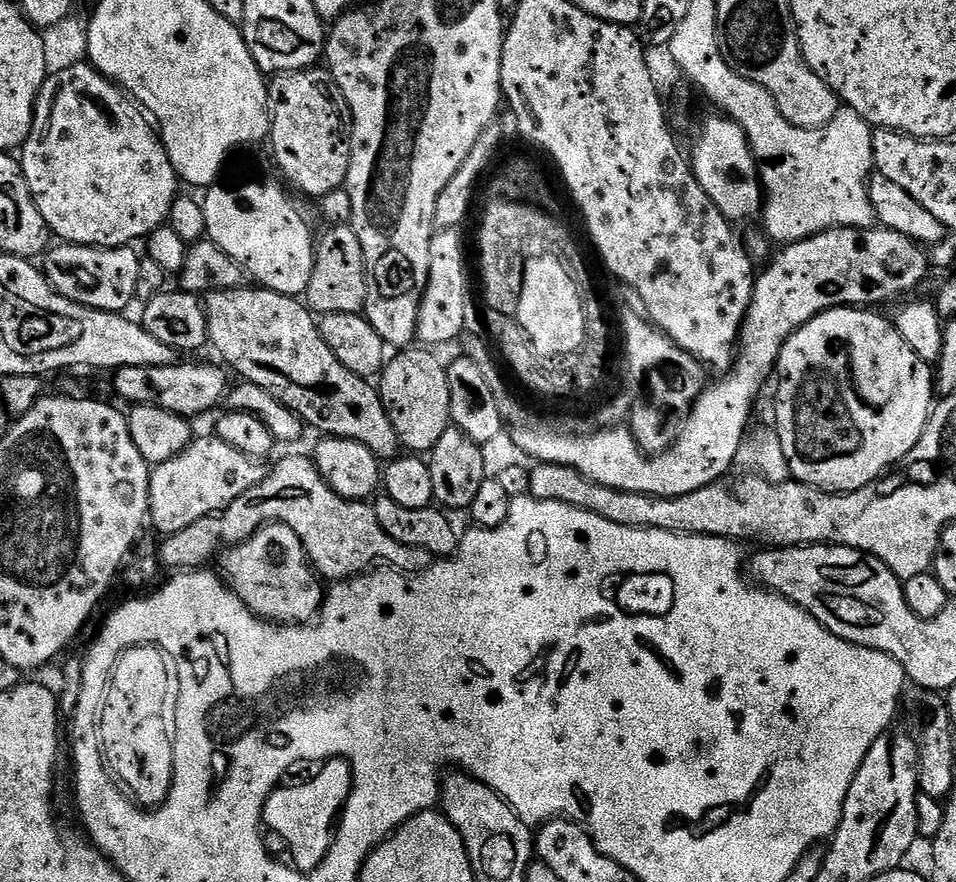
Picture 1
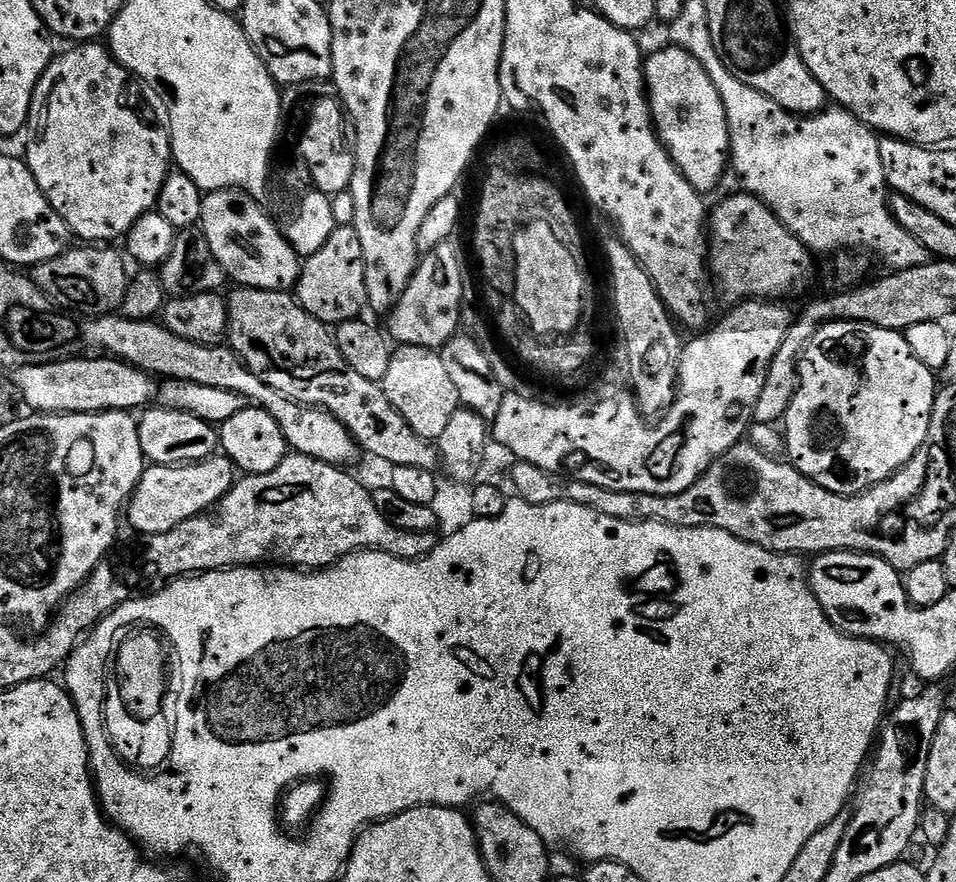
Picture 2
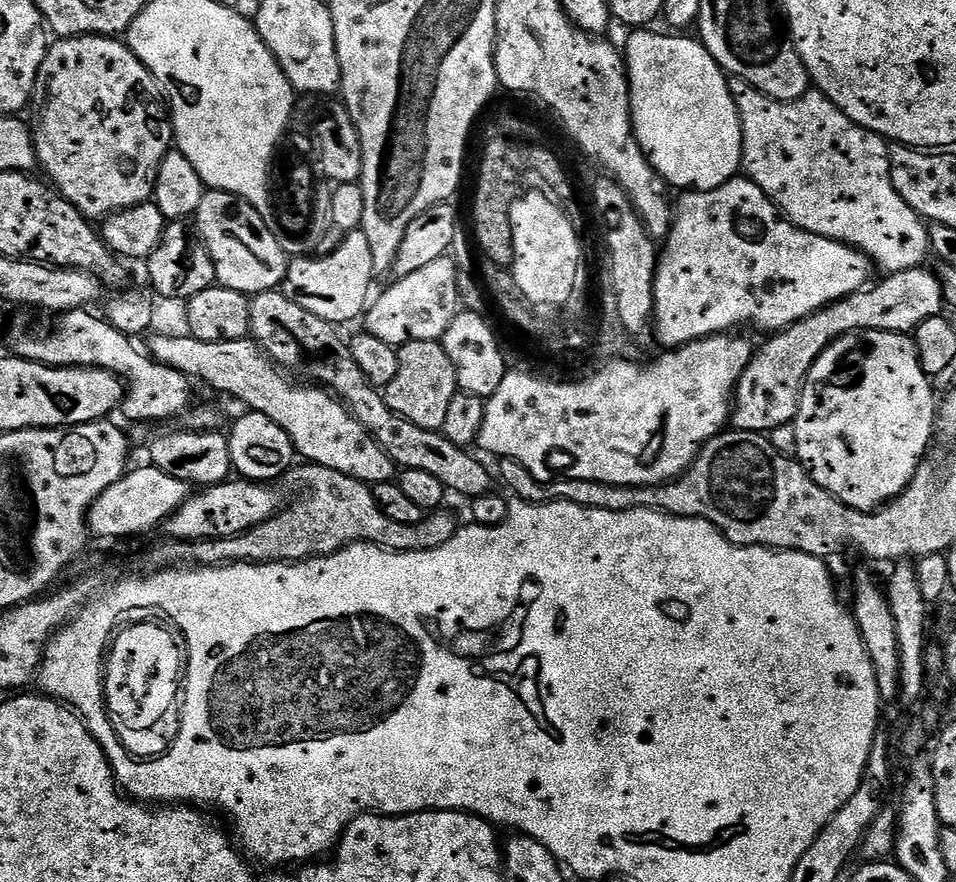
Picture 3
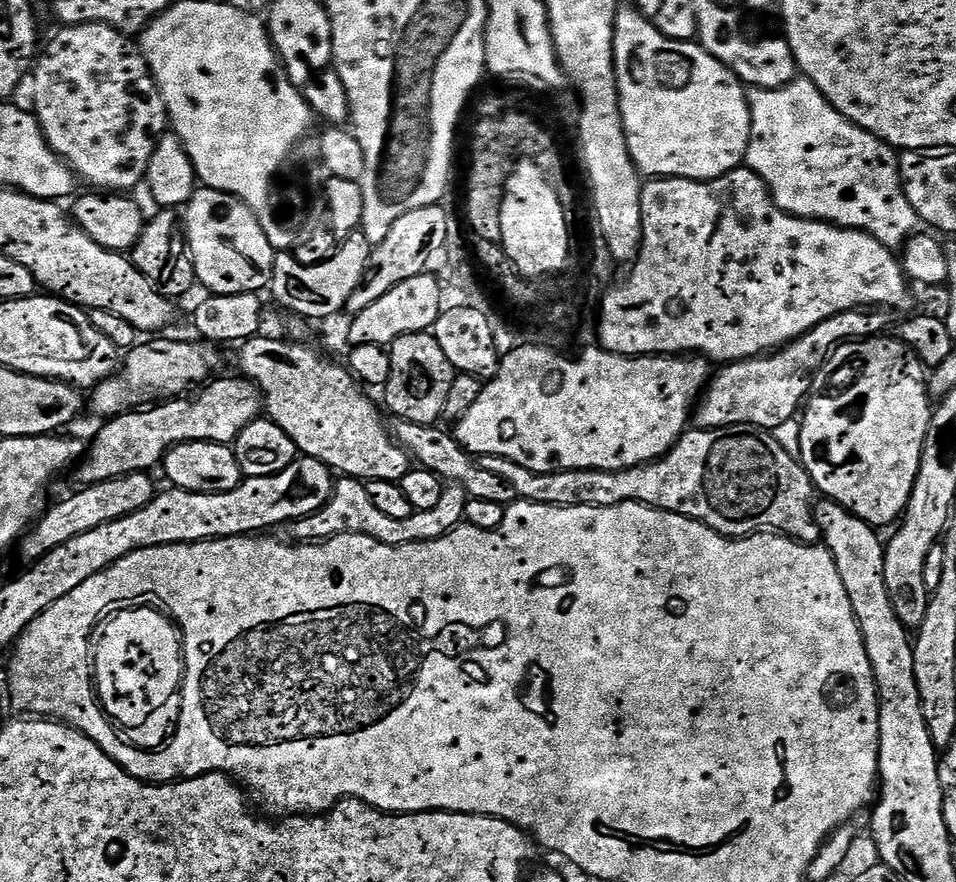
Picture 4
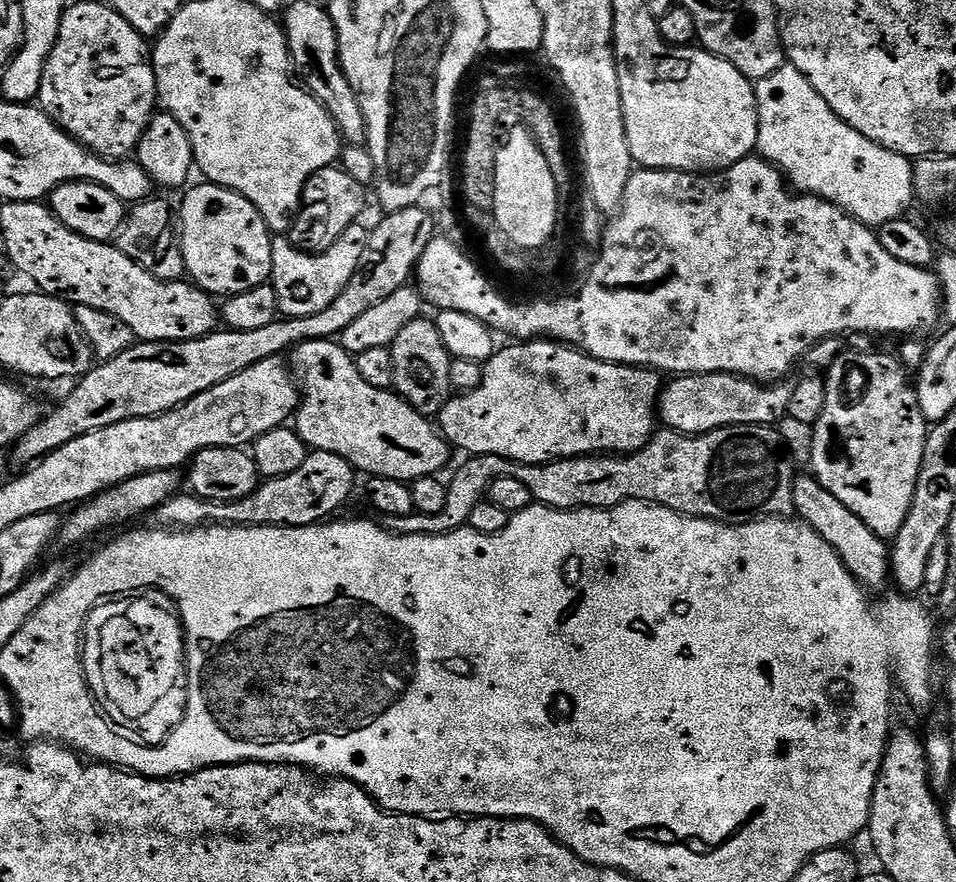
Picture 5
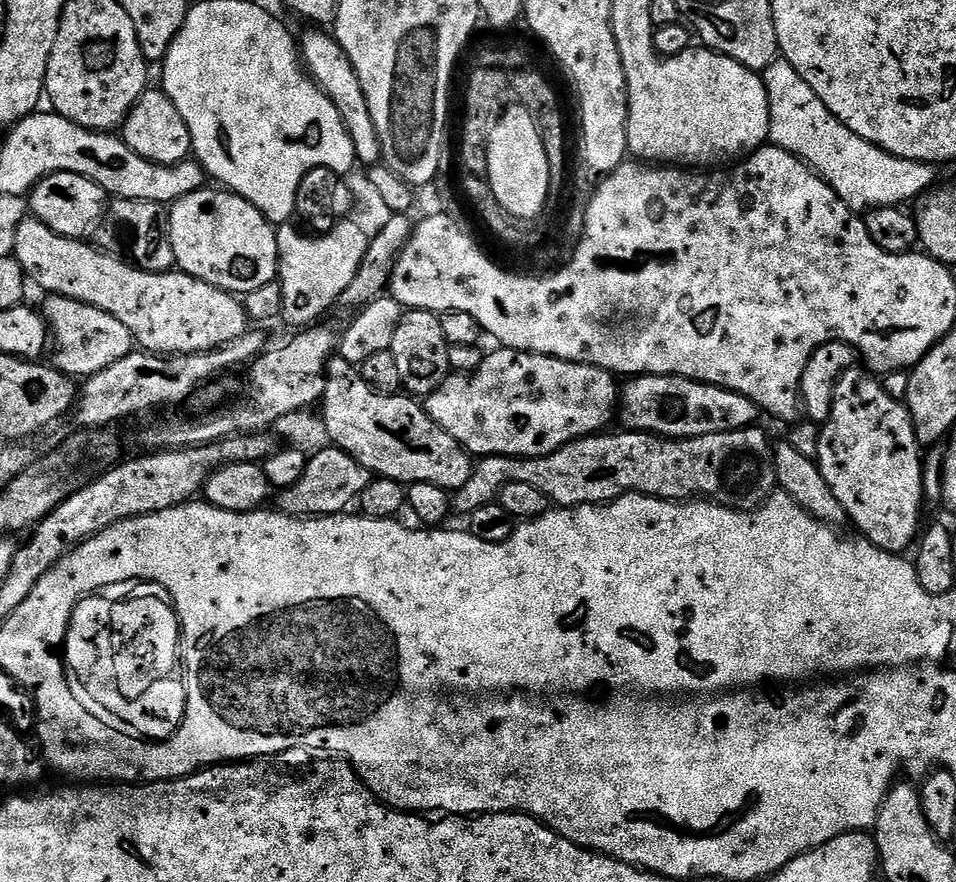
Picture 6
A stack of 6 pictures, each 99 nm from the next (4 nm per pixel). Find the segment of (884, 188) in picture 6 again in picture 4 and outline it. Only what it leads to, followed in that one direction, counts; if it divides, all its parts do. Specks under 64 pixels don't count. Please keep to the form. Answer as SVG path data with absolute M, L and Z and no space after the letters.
M797 78L791 80L786 86L781 88L753 88L747 89L748 105L750 106L750 118L752 119L752 129L750 130L750 142L748 143L748 154L746 157L746 167L768 187L768 193L772 195L772 201L778 205L783 212L789 212L792 216L801 216L803 220L823 220L829 224L836 224L840 228L856 228L860 232L870 234L878 238L887 248L893 250L903 249L904 243L909 236L917 231L918 221L916 211L910 206L910 202L904 193L904 187L900 184L900 161L897 149L887 144L885 140L879 140L874 134L870 134L865 128L860 128L852 120L847 120L831 102L824 97L822 90L812 80L807 78Z

